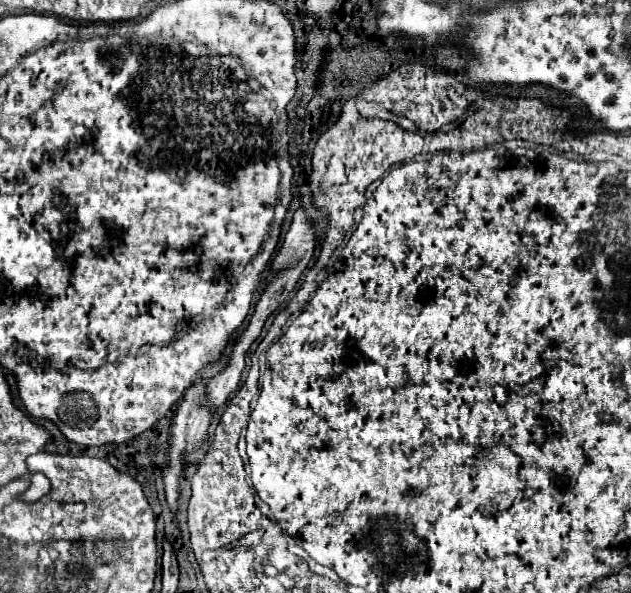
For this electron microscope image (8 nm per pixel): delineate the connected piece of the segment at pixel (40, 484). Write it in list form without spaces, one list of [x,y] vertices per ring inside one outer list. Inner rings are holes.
[[[33,475],[33,483],[31,483],[31,487],[29,487],[21,497],[23,497],[25,501],[33,503],[33,501],[41,499],[47,491],[49,491],[49,481],[47,481],[47,477],[43,477],[43,475]]]

